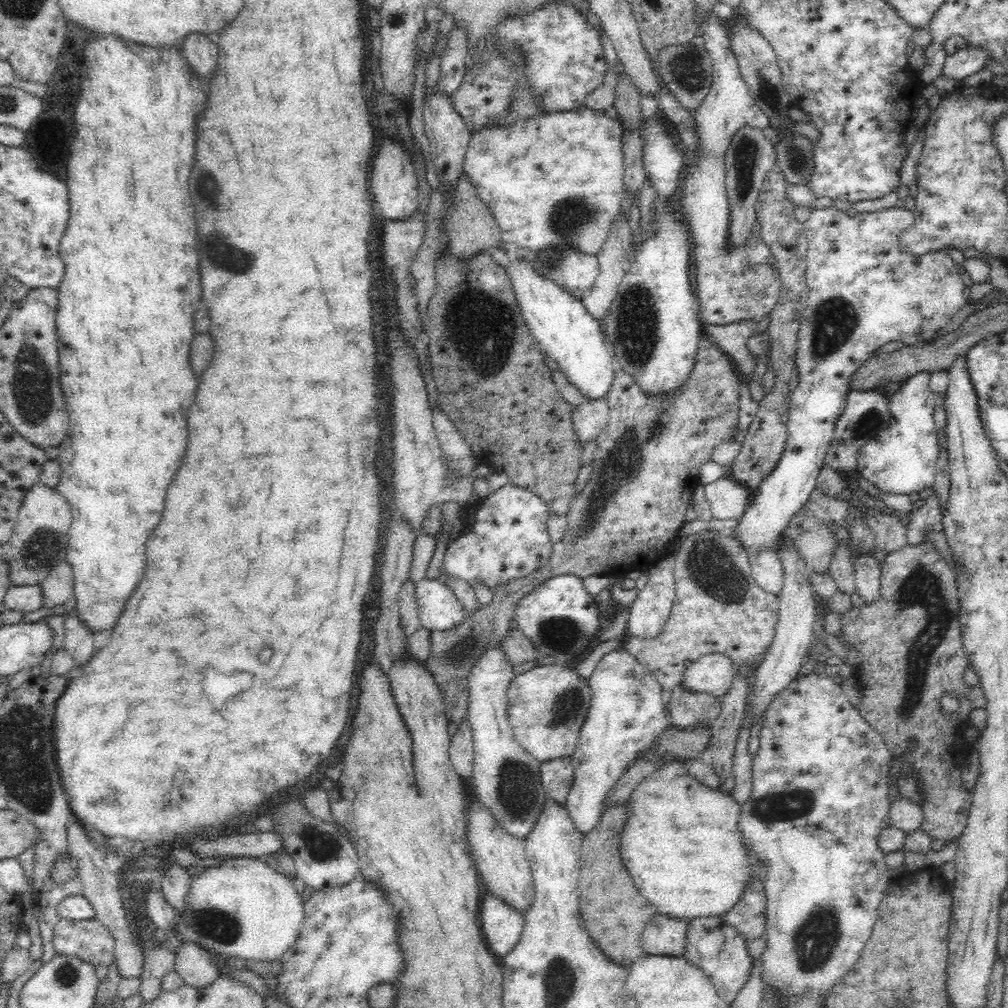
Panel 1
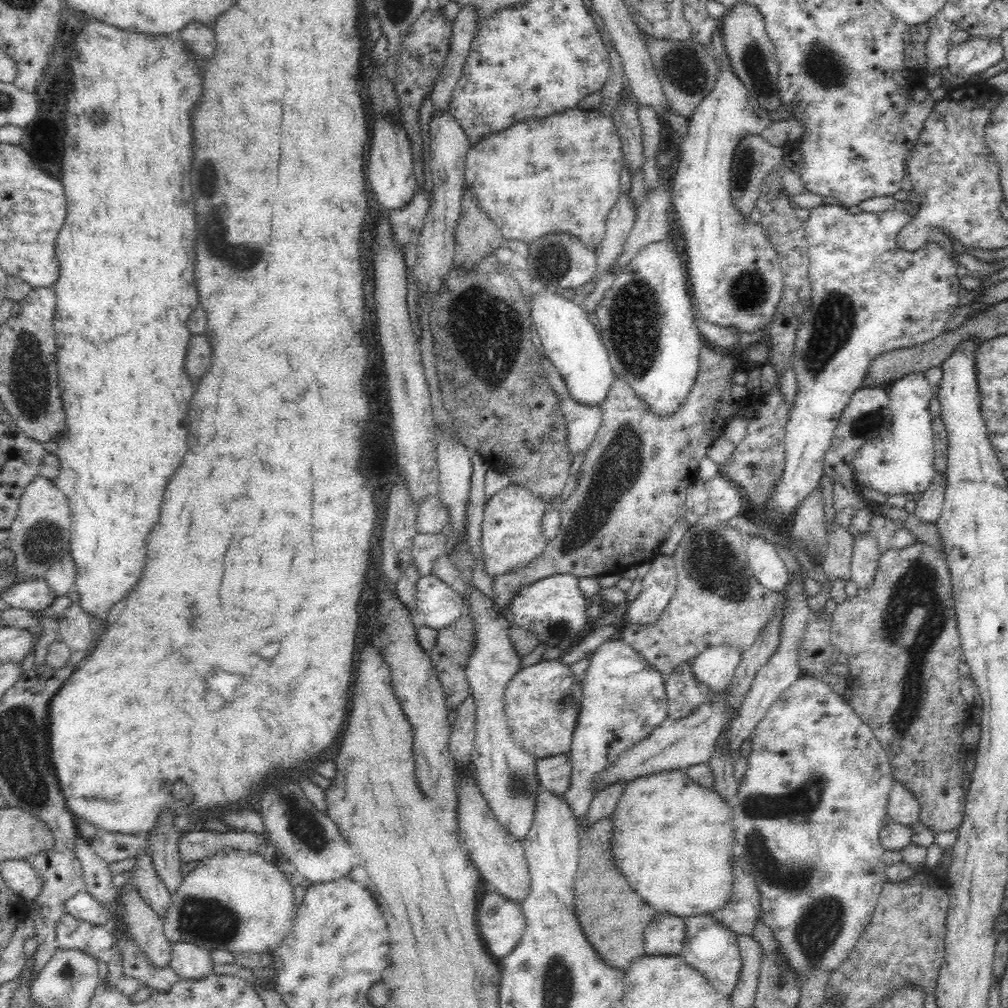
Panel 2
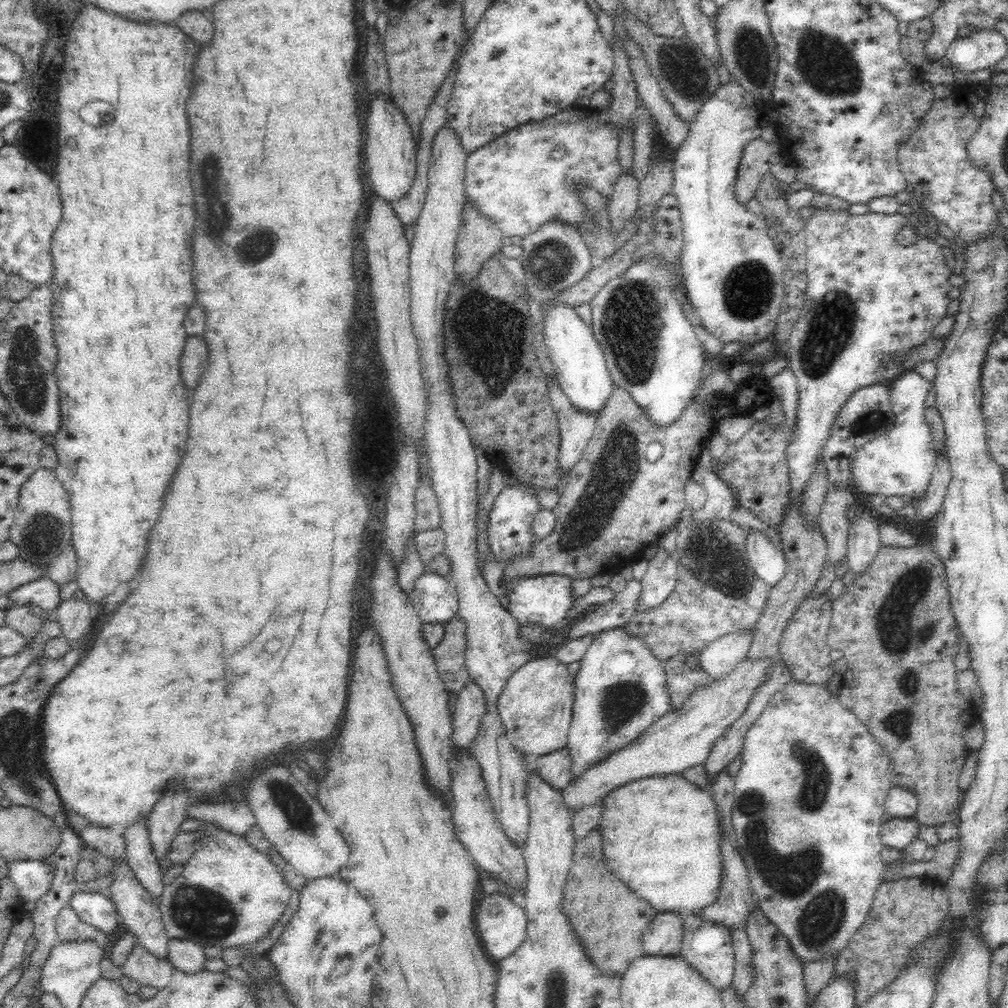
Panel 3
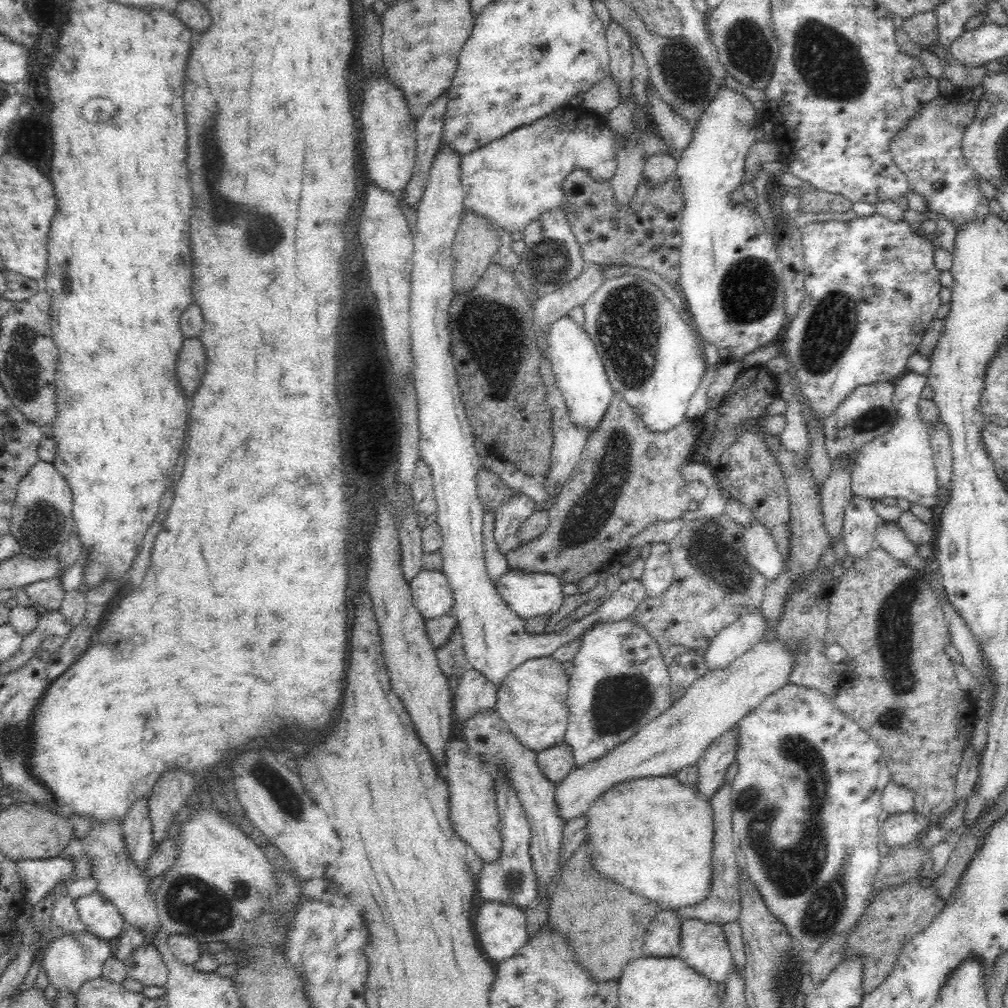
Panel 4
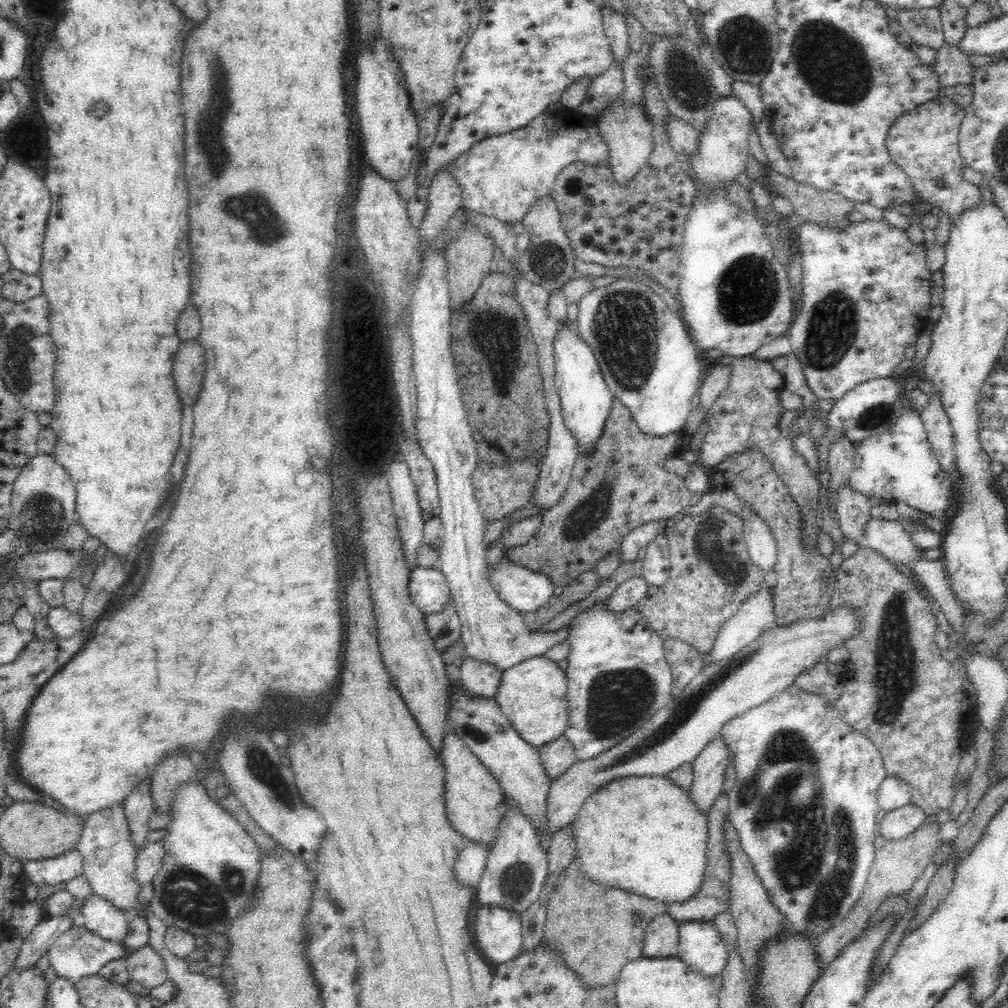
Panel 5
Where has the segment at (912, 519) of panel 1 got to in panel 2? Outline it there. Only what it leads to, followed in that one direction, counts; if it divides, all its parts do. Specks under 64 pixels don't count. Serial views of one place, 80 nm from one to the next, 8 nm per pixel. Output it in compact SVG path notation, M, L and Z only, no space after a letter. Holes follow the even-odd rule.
M935 473L935 479L930 486L917 498L914 516L927 524L935 524L940 519L947 480L944 475Z

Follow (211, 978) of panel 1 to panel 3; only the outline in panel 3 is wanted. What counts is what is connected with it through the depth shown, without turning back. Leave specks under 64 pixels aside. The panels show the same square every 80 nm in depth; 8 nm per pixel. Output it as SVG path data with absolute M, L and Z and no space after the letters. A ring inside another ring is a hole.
M170 939L168 961L173 969L194 974L205 970L206 954L204 947L192 940Z

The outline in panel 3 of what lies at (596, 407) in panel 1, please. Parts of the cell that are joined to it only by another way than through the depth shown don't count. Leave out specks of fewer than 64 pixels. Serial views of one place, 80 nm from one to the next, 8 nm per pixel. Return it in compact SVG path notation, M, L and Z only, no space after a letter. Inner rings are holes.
M552 381L547 382L549 397L551 400L551 406L556 411L559 420L559 435L560 435L560 448L559 448L559 467L564 472L564 478L568 475L570 468L572 468L584 454L584 450L587 447L588 441L592 438L597 413L596 412L584 412L576 405L569 401L569 398L564 394L561 386Z

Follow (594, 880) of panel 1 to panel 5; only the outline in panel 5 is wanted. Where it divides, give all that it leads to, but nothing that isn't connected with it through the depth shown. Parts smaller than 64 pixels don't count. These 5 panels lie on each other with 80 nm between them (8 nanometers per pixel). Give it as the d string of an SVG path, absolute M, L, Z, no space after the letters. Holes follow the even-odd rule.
M574 858L562 871L556 890L550 894L543 940L560 952L566 964L588 988L615 986L614 980L624 964L643 956L644 930L650 921L664 912L664 904L622 888L606 888L584 876Z

